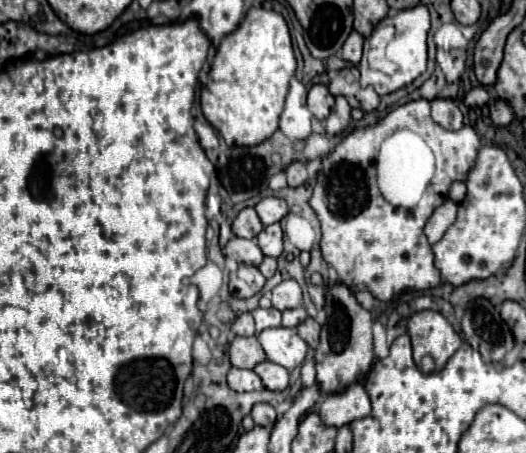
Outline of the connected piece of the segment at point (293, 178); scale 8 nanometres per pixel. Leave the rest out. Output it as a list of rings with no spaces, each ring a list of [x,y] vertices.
[[[293,161],[293,163],[285,169],[285,173],[287,173],[287,183],[289,183],[289,187],[299,187],[299,185],[303,185],[303,183],[307,181],[307,167],[305,167],[305,163],[301,163],[301,161]]]

